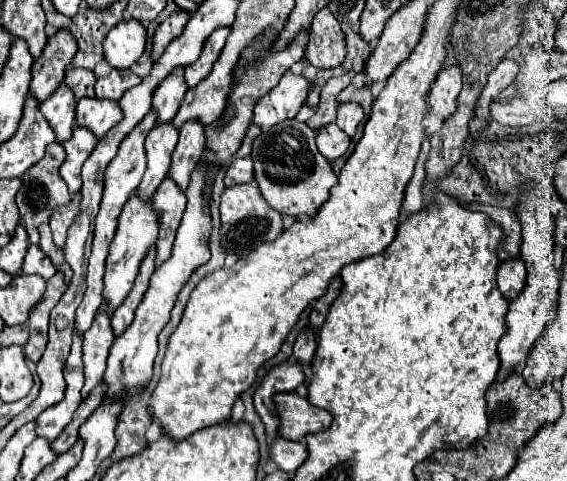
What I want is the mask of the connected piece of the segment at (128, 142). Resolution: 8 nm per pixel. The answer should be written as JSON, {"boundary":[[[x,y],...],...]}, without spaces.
{"boundary":[[[148,112],[148,116],[144,116],[144,120],[122,140],[120,148],[118,148],[118,154],[116,158],[108,164],[106,168],[106,174],[104,174],[104,198],[102,198],[102,204],[100,204],[100,212],[96,216],[96,230],[94,230],[94,242],[92,242],[92,254],[90,254],[90,264],[88,264],[88,276],[86,276],[86,284],[88,284],[88,290],[84,294],[84,300],[80,304],[80,308],[76,310],[76,332],[80,332],[80,336],[92,326],[92,320],[102,304],[102,276],[104,276],[104,260],[106,260],[106,254],[108,254],[108,246],[110,246],[110,240],[116,232],[116,220],[122,212],[122,206],[130,200],[130,196],[136,192],[140,180],[142,180],[142,174],[146,170],[146,154],[144,154],[144,140],[148,136],[148,132],[154,128],[156,124],[156,114],[154,112]]]}

